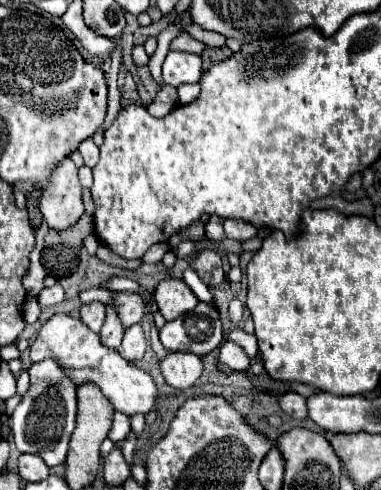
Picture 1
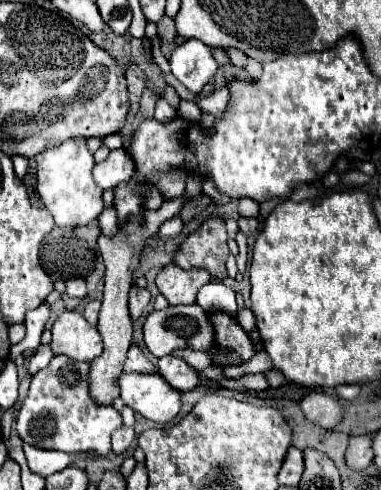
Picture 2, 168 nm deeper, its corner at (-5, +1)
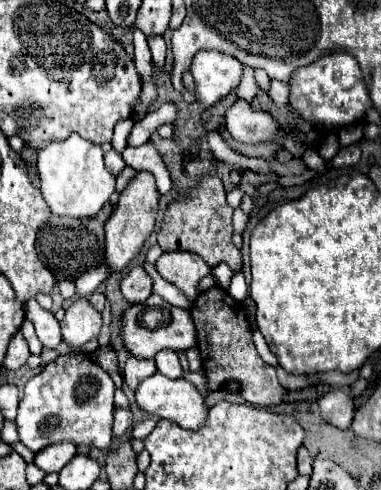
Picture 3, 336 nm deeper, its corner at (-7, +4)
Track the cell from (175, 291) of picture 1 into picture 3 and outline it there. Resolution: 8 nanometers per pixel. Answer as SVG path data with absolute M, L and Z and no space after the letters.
M165 252L157 260L155 268L167 282L177 286L189 302L195 302L201 294L199 282L211 274L211 266L203 264L203 260L191 252Z

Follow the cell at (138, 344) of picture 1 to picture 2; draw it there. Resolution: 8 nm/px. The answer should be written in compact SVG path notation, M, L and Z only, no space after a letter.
M131 345L123 371L125 373L153 373L155 365L143 355L143 351L137 345Z

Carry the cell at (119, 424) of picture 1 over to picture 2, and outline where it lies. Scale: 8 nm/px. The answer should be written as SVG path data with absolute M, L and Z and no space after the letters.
M57 355L45 369L33 375L29 393L17 415L17 433L25 443L41 449L57 449L63 453L93 451L97 457L105 457L111 451L111 433L121 425L121 415L111 405L99 405L89 395L89 363L81 363L65 355Z

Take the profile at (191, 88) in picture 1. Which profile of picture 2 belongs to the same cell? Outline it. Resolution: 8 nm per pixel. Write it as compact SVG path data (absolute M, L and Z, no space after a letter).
M225 87L225 89L215 91L213 95L199 95L197 105L201 111L207 111L207 113L215 115L217 119L221 119L229 107L229 99L231 99L231 91Z

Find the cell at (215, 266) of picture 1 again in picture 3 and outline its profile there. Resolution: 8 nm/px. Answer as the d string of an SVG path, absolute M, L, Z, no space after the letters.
M205 178L189 196L177 196L163 218L159 230L159 246L163 252L191 252L201 256L211 268L227 262L233 270L241 266L241 252L231 242L233 208L227 206L225 190L219 178Z

